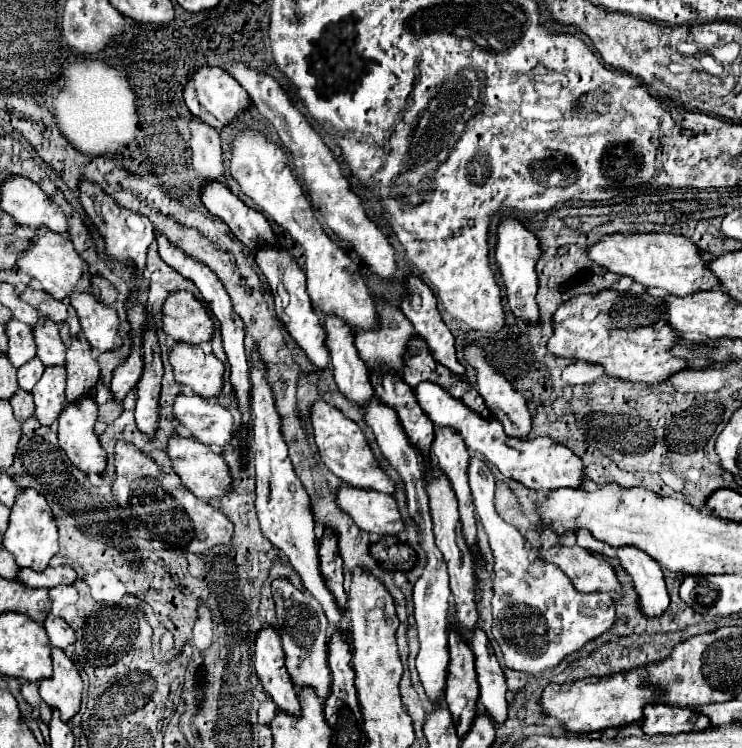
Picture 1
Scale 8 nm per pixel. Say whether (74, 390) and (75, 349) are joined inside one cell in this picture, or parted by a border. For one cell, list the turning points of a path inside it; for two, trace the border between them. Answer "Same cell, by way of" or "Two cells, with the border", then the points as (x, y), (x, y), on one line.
Same cell, by way of (76, 389)

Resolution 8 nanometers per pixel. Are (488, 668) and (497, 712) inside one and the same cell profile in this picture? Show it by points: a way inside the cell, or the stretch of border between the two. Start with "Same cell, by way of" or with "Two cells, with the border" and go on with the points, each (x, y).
Same cell, by way of (483, 672)

